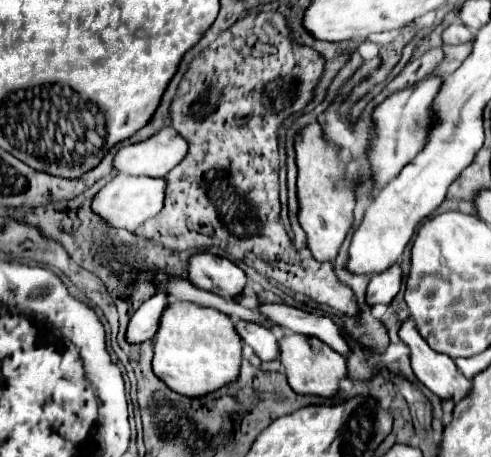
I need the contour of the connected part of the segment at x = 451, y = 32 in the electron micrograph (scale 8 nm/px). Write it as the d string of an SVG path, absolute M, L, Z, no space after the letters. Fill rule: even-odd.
M460 22L458 24L450 24L444 32L442 32L442 42L444 44L464 44L472 38L472 34L468 32L468 28L464 28Z

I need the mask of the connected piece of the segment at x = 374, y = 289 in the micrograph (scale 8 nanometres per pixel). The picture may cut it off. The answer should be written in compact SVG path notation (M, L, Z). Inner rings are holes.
M394 264L386 272L380 272L380 274L372 276L370 282L368 282L368 288L366 288L368 306L390 304L400 290L400 280L402 280L402 276L400 276L398 264Z

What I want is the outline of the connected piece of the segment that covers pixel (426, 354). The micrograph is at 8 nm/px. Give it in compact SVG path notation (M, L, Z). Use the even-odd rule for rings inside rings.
M410 318L400 324L398 336L402 342L410 346L412 370L428 390L432 390L442 400L462 398L468 394L472 386L470 380L462 376L462 372L456 368L450 356L440 354L426 344L426 340L420 336Z

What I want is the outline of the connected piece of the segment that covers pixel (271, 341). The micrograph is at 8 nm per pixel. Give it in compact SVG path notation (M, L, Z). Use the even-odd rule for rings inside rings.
M236 322L236 330L238 330L240 338L244 338L244 342L248 346L252 346L254 354L262 362L270 362L270 360L276 360L280 356L280 342L268 328L260 326L260 324Z

